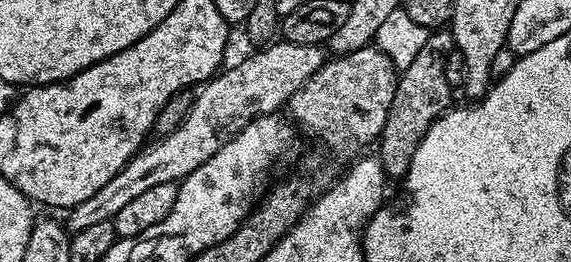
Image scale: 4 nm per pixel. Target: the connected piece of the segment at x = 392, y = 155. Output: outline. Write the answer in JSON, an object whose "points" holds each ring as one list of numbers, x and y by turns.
{"points":[[438,28,424,40,424,48,416,52,416,60,408,64,406,70,398,74,398,84,394,87,394,98,390,102,388,120,382,128,380,141,376,146,376,157,382,162,391,179,405,179,418,142,426,133,426,128,434,123,434,119,451,109,451,87,444,84,442,77,442,59,454,49,454,38,449,29]]}

